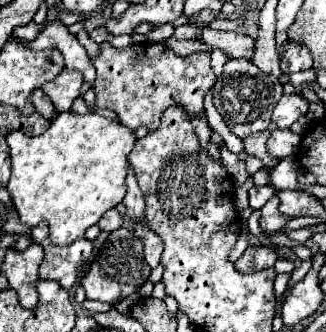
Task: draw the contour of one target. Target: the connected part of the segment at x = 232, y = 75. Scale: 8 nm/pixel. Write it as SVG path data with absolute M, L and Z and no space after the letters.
M229 59L223 67L223 73L217 77L213 89L213 103L223 115L227 127L237 137L247 137L255 131L265 131L271 123L271 113L277 101L283 95L283 85L273 75L265 75L257 65L247 59Z

